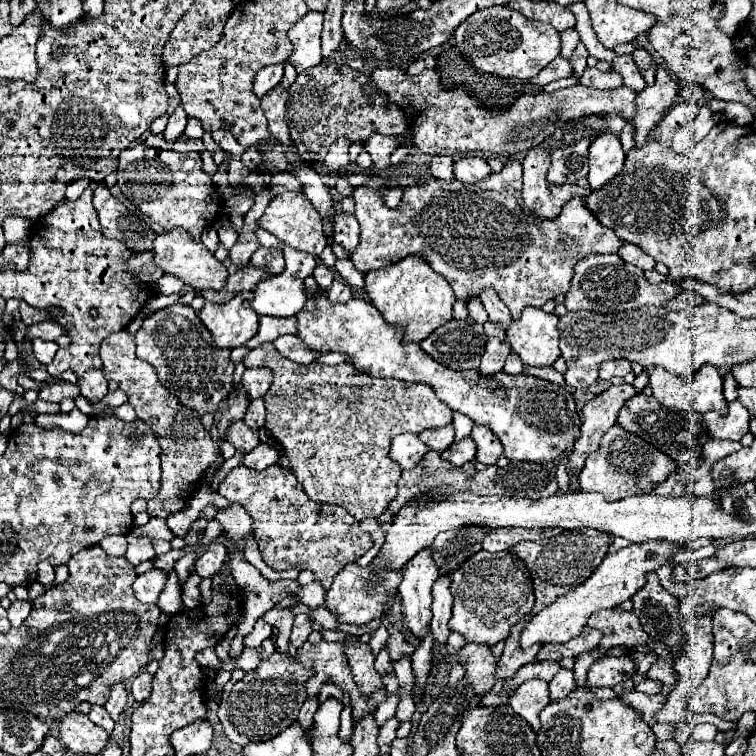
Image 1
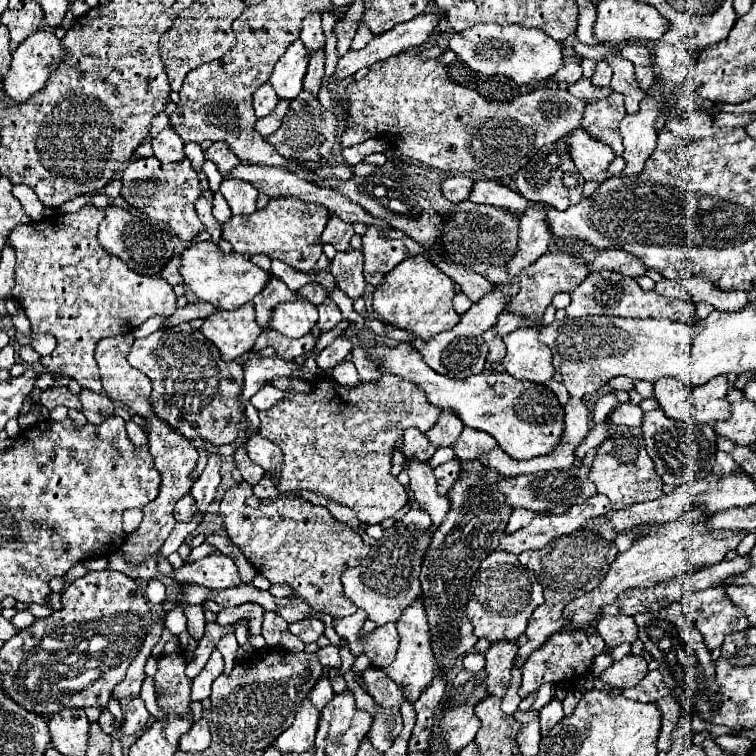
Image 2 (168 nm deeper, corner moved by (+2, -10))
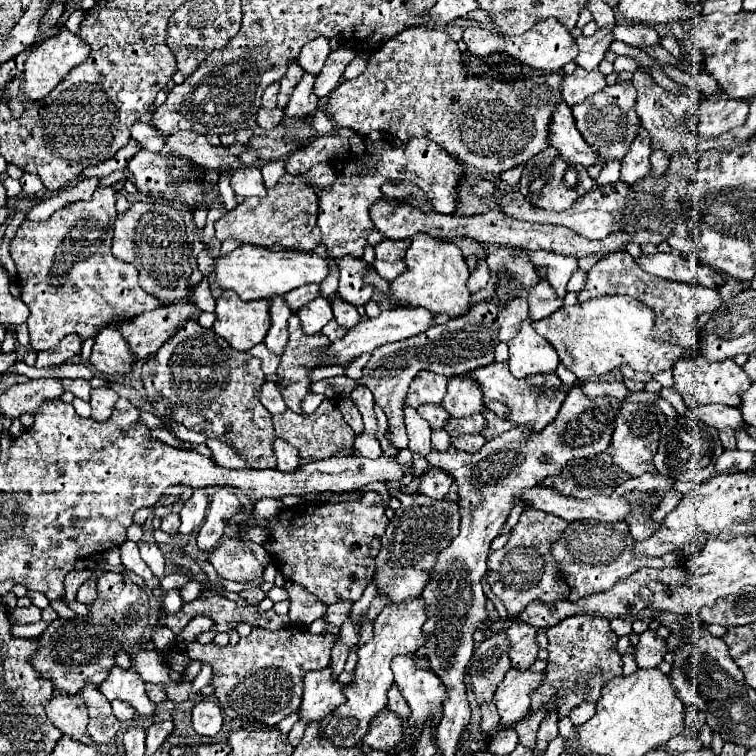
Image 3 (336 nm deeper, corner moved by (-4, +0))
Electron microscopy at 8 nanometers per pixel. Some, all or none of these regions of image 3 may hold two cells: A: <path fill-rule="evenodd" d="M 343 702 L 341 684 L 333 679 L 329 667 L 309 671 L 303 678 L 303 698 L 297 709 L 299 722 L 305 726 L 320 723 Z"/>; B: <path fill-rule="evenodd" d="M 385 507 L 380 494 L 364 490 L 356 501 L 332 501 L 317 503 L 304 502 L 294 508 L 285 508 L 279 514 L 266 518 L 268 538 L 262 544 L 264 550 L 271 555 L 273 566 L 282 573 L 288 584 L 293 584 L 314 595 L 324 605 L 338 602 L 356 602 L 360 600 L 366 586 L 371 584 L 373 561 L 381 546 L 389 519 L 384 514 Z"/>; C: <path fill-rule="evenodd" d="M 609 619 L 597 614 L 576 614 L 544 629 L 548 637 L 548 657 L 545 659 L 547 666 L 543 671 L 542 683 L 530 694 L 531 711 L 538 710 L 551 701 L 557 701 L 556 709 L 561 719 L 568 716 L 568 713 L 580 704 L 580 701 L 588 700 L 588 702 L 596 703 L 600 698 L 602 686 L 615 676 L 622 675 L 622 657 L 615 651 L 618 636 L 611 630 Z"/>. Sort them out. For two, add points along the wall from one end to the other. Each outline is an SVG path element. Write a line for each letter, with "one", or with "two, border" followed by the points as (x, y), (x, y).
A: one
B: one
C: one

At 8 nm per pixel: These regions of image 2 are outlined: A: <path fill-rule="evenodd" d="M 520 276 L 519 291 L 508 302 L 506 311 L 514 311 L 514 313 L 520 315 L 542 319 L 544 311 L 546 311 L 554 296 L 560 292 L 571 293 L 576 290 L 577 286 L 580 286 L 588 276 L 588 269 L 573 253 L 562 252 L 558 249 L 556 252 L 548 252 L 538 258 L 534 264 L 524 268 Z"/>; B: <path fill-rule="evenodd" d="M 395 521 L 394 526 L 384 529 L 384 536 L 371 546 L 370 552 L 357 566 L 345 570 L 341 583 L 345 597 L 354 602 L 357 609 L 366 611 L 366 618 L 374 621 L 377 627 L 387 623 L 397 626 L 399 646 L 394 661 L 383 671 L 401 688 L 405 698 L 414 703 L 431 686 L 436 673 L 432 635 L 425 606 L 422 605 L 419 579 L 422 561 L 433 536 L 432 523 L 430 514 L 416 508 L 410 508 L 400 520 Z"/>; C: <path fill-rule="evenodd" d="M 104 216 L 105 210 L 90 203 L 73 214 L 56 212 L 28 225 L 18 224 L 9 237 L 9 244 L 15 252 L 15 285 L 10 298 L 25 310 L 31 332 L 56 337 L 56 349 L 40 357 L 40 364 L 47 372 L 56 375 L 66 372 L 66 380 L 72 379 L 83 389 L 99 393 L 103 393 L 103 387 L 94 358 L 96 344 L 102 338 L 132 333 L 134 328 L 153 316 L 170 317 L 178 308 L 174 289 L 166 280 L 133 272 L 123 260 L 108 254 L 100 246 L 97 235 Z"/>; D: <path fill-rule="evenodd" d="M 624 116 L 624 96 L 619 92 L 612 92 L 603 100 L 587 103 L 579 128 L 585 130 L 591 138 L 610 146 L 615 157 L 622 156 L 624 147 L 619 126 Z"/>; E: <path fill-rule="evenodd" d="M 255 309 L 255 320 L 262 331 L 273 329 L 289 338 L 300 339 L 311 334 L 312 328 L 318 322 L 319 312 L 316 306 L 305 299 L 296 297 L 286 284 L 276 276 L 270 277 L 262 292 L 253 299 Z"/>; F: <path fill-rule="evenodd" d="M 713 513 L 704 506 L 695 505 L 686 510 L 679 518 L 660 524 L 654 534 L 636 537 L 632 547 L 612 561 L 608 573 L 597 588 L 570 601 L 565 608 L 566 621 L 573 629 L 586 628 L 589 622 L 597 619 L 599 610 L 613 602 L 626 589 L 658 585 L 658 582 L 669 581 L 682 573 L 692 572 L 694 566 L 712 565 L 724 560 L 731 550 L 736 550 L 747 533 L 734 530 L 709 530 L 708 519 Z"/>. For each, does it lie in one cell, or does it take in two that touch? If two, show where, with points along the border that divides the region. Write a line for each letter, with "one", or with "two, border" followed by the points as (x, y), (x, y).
A: one
B: two, border (420, 599), (417, 598), (408, 605), (401, 612), (395, 623)
C: one
D: one
E: two, border (297, 297), (282, 302), (270, 313), (269, 326), (271, 328)
F: one

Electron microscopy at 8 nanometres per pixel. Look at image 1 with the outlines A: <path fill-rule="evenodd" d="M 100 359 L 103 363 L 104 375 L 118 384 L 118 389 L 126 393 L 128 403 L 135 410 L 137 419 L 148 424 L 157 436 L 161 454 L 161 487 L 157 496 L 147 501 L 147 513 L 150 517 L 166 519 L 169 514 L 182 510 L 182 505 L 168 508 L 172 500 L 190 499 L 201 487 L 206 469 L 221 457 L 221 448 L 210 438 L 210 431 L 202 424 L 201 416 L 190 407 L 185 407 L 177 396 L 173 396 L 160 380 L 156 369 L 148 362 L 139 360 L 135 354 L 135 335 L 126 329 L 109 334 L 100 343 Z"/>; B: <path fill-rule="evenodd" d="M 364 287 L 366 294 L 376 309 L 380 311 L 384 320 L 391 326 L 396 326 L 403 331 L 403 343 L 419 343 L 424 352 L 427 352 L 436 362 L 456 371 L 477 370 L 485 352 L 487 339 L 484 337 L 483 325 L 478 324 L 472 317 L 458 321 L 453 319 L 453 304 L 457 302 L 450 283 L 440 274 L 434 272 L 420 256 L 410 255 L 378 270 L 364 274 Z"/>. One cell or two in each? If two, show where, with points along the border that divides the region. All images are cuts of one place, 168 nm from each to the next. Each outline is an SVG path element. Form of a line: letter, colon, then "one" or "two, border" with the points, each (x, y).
A: one
B: two, border (453, 319), (439, 325), (419, 343)

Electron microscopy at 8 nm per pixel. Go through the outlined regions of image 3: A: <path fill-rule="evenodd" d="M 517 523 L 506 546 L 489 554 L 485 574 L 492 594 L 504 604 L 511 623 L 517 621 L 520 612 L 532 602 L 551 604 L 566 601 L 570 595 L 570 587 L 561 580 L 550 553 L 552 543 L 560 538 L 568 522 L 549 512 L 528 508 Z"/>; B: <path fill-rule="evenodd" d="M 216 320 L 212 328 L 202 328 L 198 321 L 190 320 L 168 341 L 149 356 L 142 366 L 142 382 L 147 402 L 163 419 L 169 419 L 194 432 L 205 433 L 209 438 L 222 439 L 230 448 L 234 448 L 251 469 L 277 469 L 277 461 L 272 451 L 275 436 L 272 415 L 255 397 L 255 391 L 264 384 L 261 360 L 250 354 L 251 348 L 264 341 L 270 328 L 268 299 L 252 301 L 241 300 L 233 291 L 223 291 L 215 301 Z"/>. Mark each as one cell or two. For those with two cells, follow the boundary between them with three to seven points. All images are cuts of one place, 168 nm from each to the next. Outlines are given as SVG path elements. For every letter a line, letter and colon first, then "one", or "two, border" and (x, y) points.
A: one
B: two, border (211, 328), (236, 349), (248, 351)

